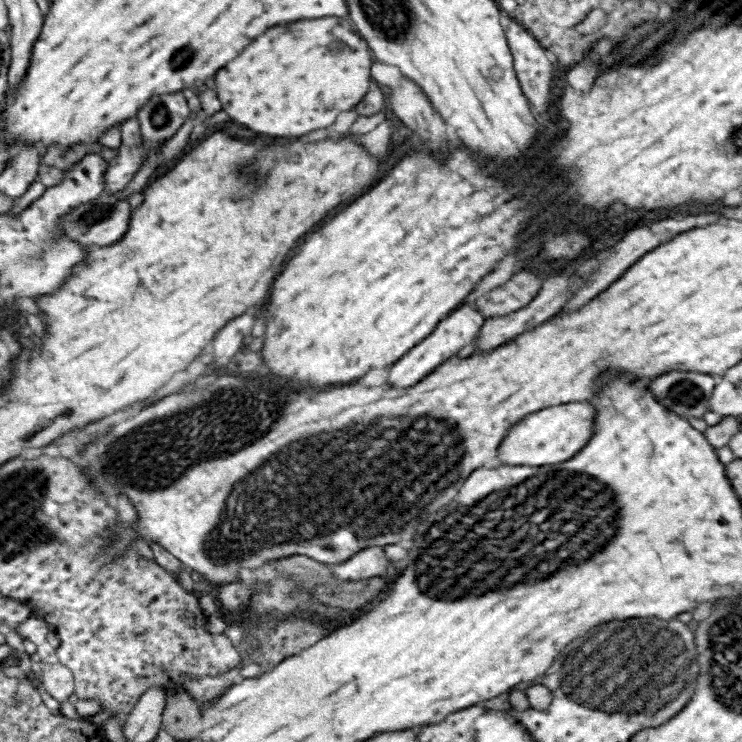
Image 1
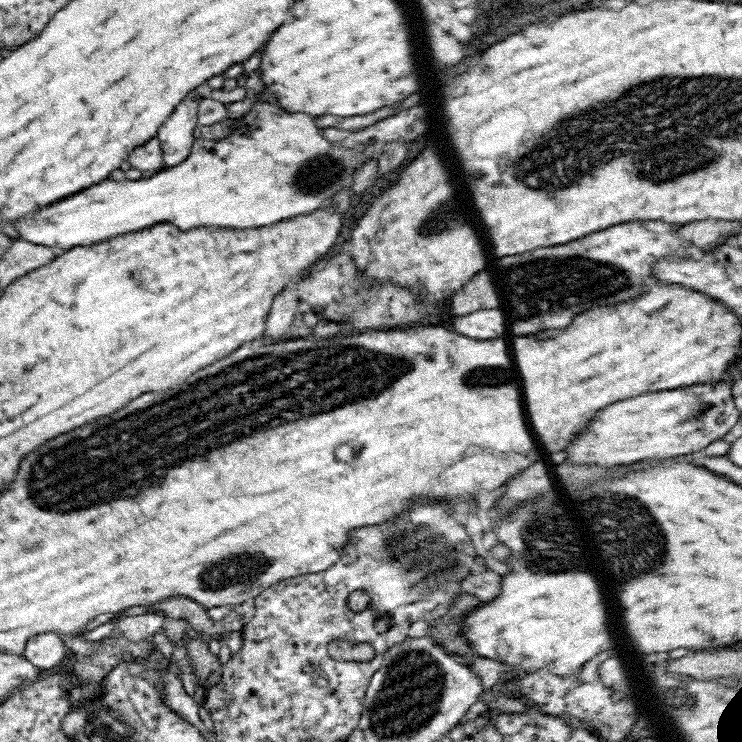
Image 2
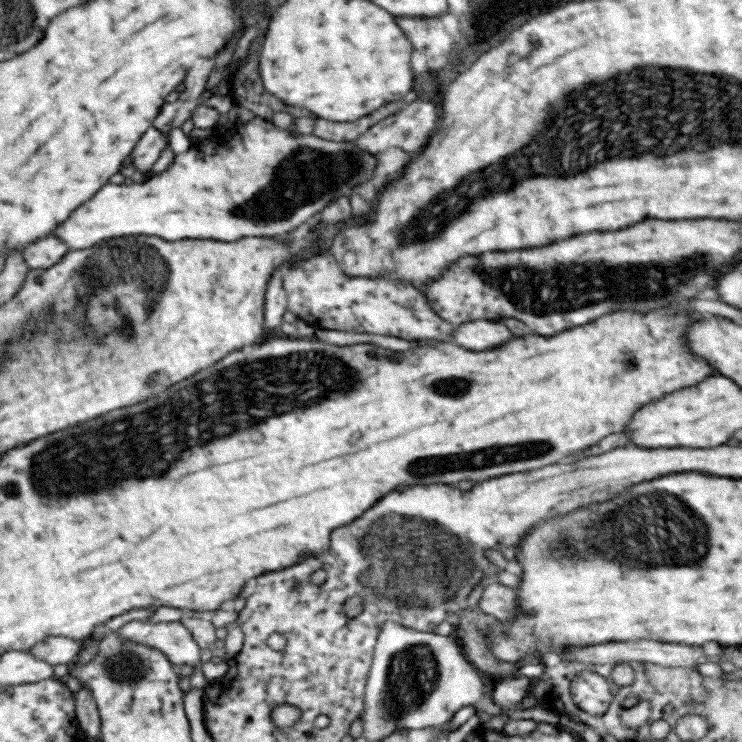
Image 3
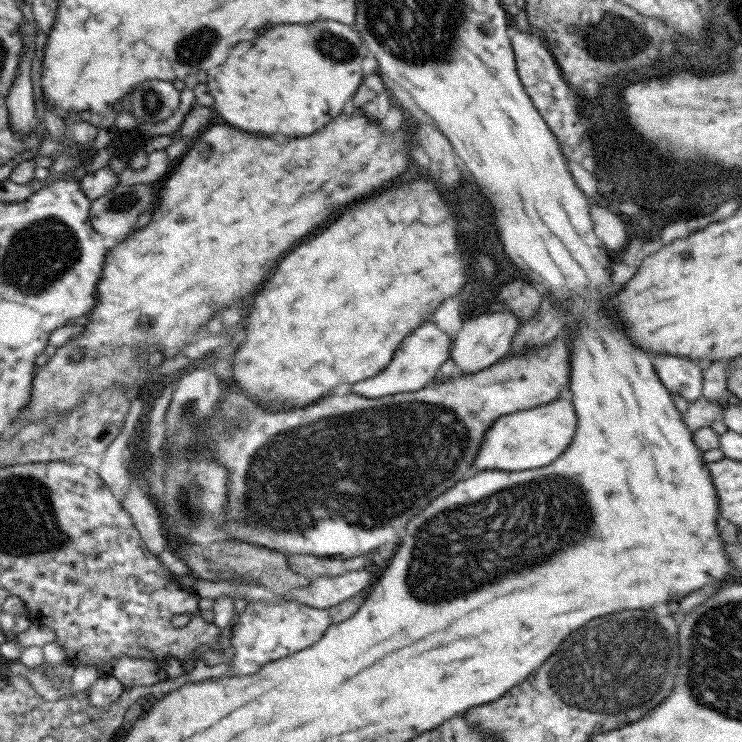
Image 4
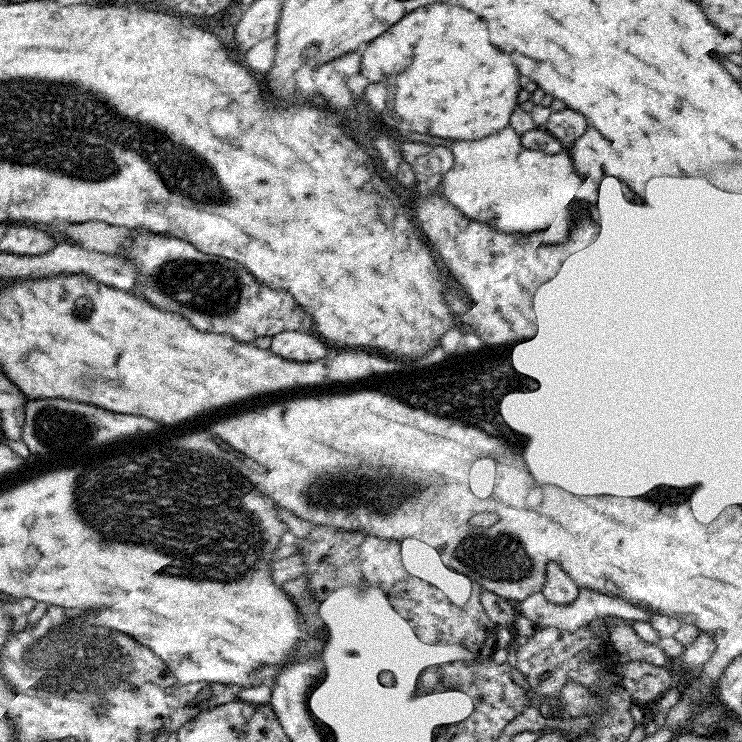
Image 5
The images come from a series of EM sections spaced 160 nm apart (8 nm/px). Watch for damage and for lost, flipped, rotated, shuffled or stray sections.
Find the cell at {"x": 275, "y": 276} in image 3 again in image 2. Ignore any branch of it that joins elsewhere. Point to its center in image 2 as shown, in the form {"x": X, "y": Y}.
{"x": 279, "y": 321}

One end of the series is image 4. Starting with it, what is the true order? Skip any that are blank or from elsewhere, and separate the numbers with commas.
4, 1, 5, 2, 3

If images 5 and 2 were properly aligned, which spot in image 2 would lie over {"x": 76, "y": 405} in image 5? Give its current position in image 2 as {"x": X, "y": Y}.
{"x": 671, "y": 391}

